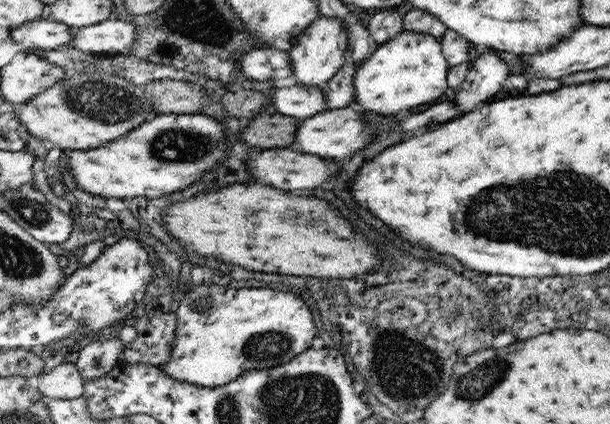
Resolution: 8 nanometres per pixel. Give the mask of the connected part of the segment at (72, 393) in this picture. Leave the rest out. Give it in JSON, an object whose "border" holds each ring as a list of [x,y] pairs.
{"border":[[[64,361],[51,372],[38,376],[39,388],[48,398],[76,399],[85,390],[83,375],[78,364]]]}

